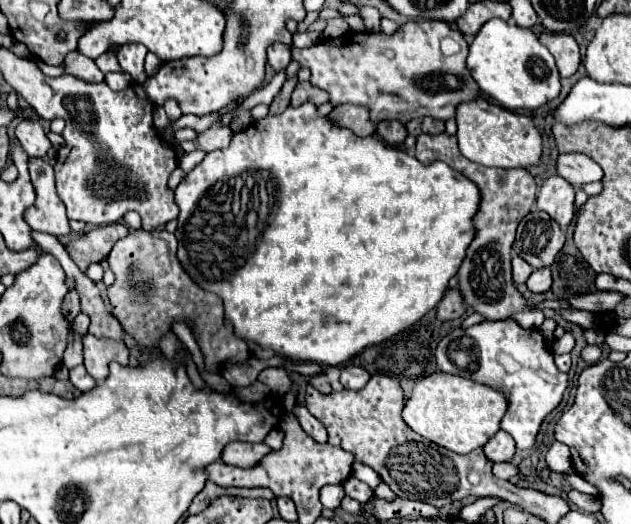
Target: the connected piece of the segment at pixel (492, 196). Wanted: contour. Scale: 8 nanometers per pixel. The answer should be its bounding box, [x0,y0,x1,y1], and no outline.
[415,134,575,320]

